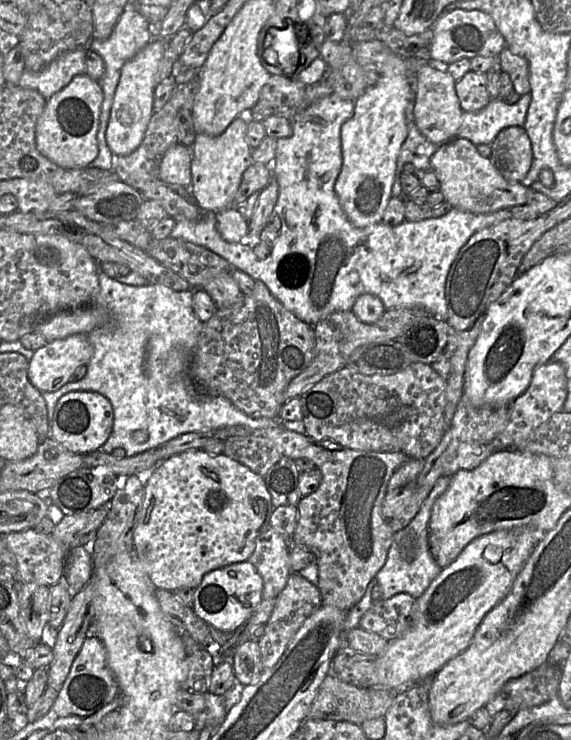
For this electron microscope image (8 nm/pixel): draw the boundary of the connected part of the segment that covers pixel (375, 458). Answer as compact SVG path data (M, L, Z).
M282 425L252 429L226 426L177 436L155 448L158 463L189 450L200 450L211 440L230 437L264 437L272 440L283 455L296 460L307 458L322 473L318 489L297 504L297 525L291 543L307 546L318 565L317 588L322 604L349 611L365 594L368 584L385 564L395 532L382 515L382 503L393 472L408 459L400 451L364 451L343 447L332 440L315 440Z

